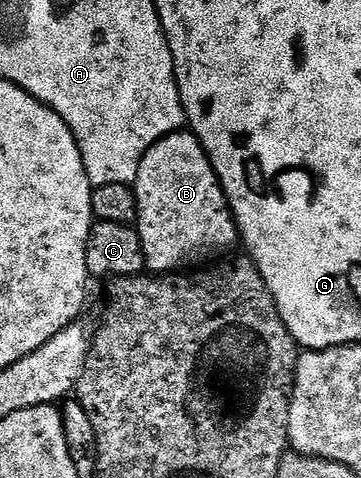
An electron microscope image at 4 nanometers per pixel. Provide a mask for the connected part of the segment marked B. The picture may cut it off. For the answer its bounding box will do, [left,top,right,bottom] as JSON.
[132,132,239,273]

